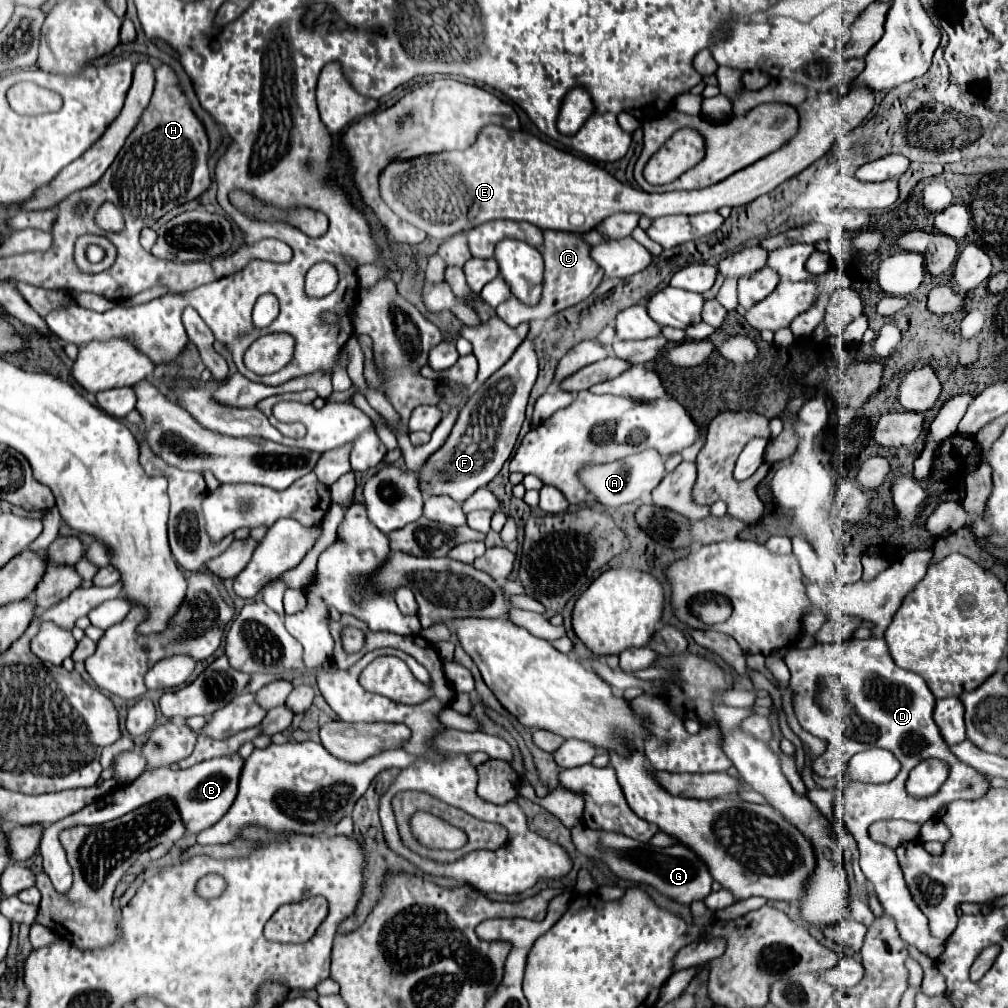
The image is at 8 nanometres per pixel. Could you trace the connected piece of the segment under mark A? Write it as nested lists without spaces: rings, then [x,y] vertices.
[[[641,451],[629,455],[617,463],[597,463],[589,467],[581,467],[581,483],[589,491],[589,495],[601,503],[603,507],[619,507],[633,501],[645,501],[651,497],[651,491],[659,485],[665,475],[663,457],[657,451]]]

